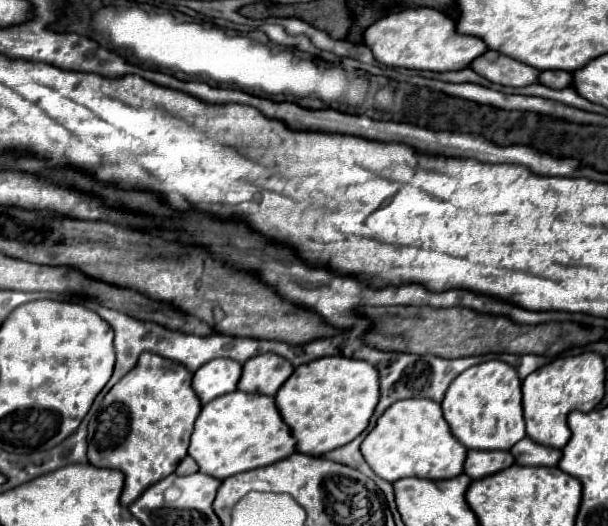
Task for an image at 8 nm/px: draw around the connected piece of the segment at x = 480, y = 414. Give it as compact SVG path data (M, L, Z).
M486 361L456 377L442 401L442 411L454 437L468 449L508 451L526 437L522 415L522 381L516 369L504 361Z

